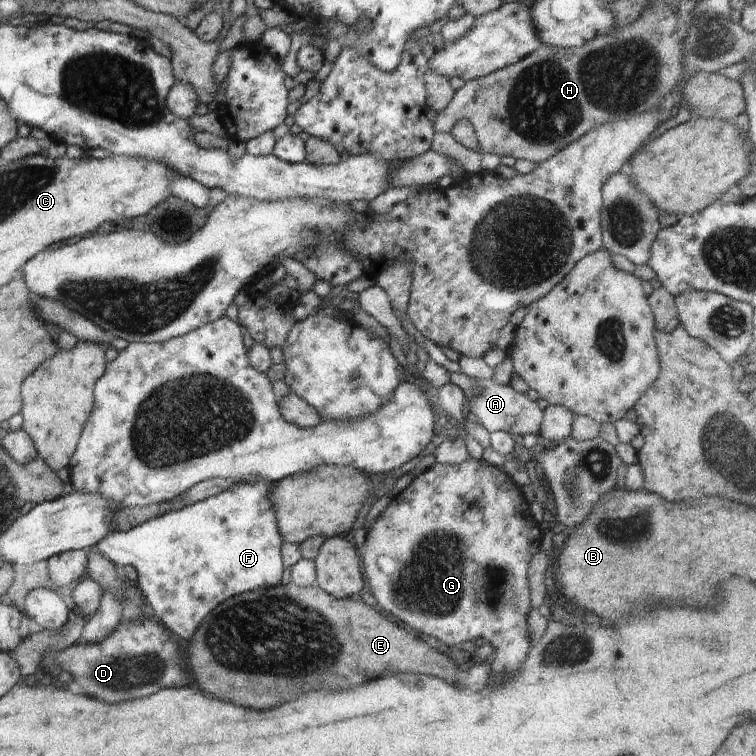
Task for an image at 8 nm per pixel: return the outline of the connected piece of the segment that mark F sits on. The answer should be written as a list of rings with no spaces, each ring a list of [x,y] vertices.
[[[248,479],[237,486],[190,506],[166,512],[160,517],[148,520],[128,531],[114,531],[102,538],[94,548],[100,555],[110,560],[115,567],[132,566],[139,574],[138,588],[152,616],[168,632],[174,632],[180,638],[191,639],[208,612],[216,604],[229,600],[256,588],[273,588],[281,583],[285,570],[281,558],[283,541],[278,533],[275,511],[269,500],[273,482],[266,479]]]

